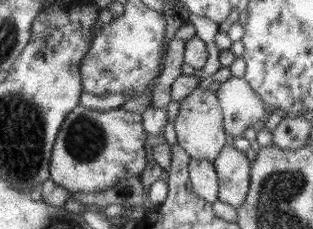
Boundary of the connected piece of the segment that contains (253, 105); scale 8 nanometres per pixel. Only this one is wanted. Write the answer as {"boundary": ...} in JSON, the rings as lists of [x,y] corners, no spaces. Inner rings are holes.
{"boundary":[[[231,76],[215,92],[226,134],[244,137],[244,130],[269,117],[269,110],[244,77]]]}

